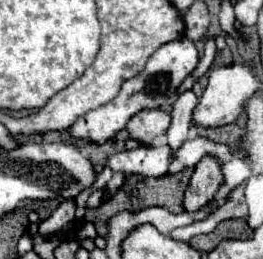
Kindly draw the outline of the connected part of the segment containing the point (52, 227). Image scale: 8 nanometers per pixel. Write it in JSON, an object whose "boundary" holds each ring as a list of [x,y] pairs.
{"boundary":[[[72,199],[64,201],[46,221],[40,223],[38,231],[42,235],[60,235],[62,229],[74,221],[74,211],[76,211],[76,203]]]}

